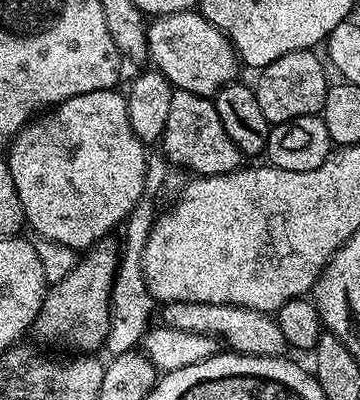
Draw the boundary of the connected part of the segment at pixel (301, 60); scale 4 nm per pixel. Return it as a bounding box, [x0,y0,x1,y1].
[253,50,331,126]

